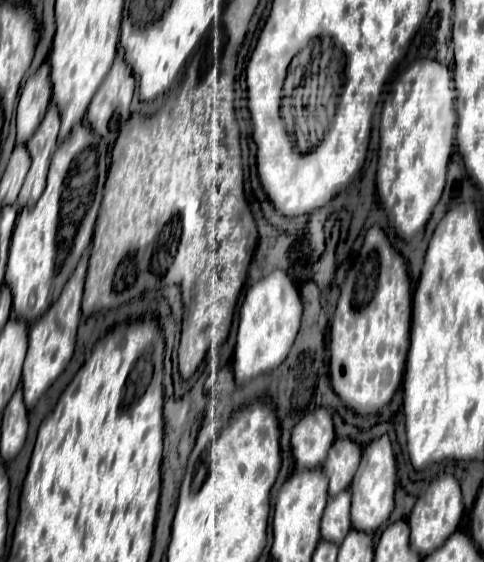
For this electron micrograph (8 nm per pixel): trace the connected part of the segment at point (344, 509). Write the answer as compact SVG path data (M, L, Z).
M346 488L342 494L328 496L322 516L322 538L340 544L350 526L350 492Z

